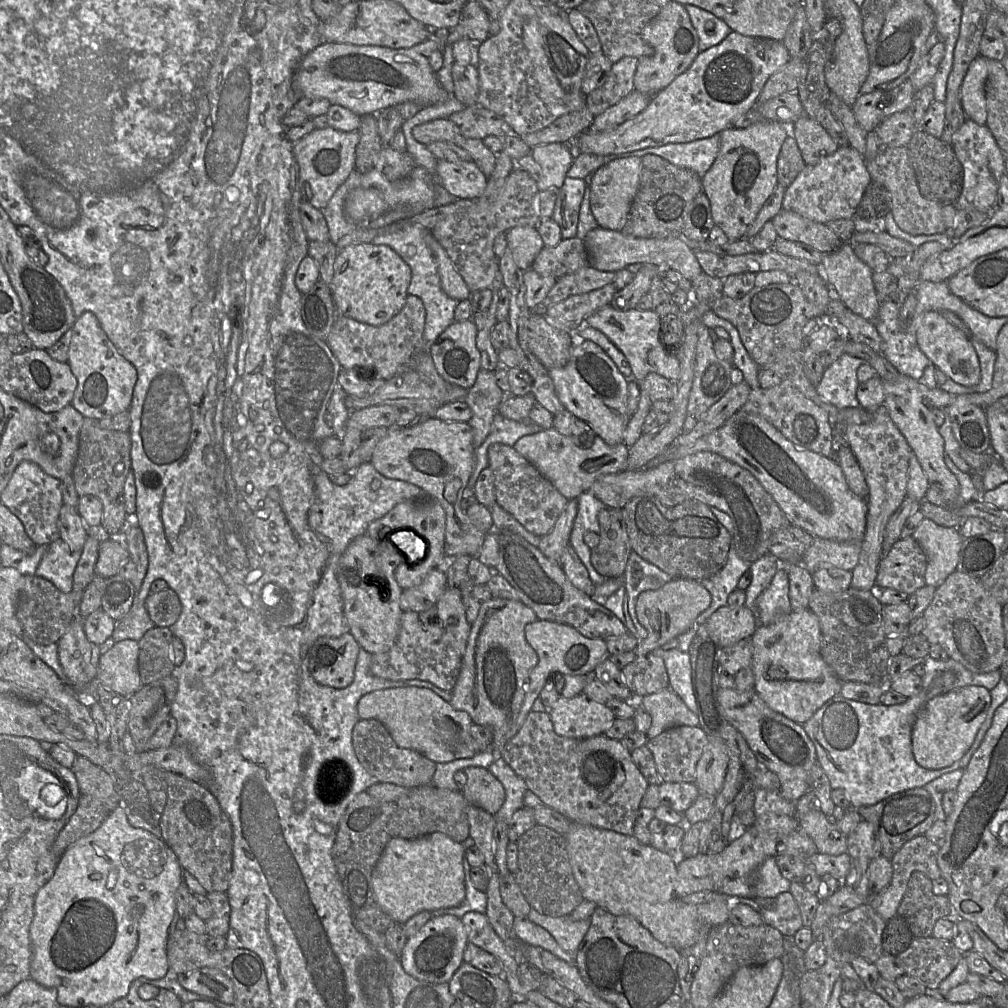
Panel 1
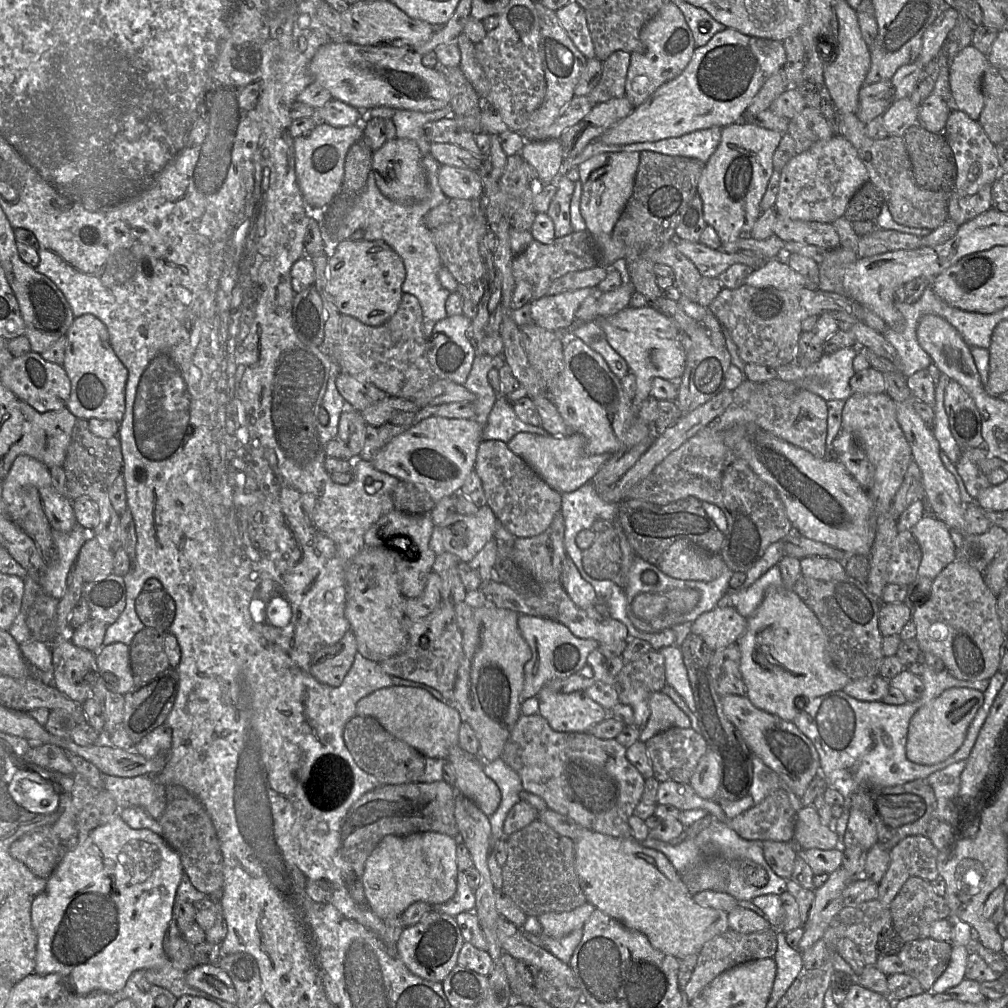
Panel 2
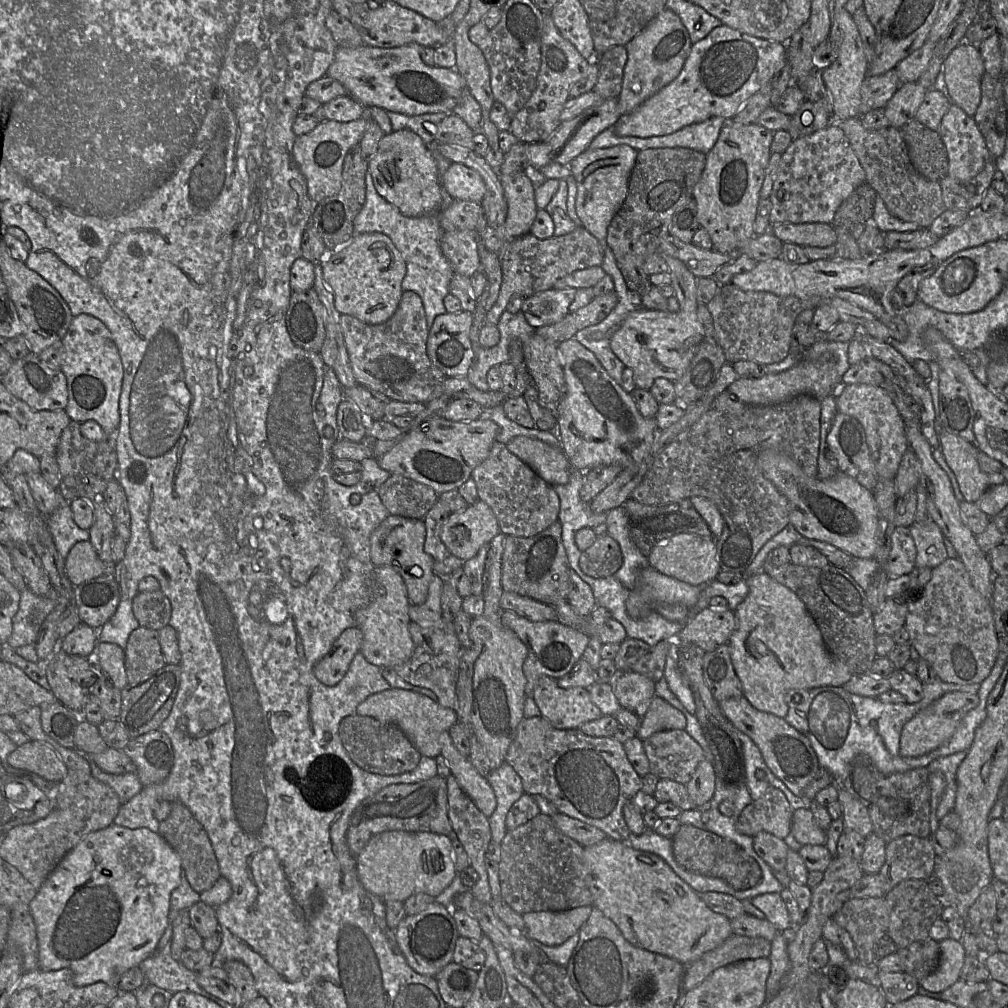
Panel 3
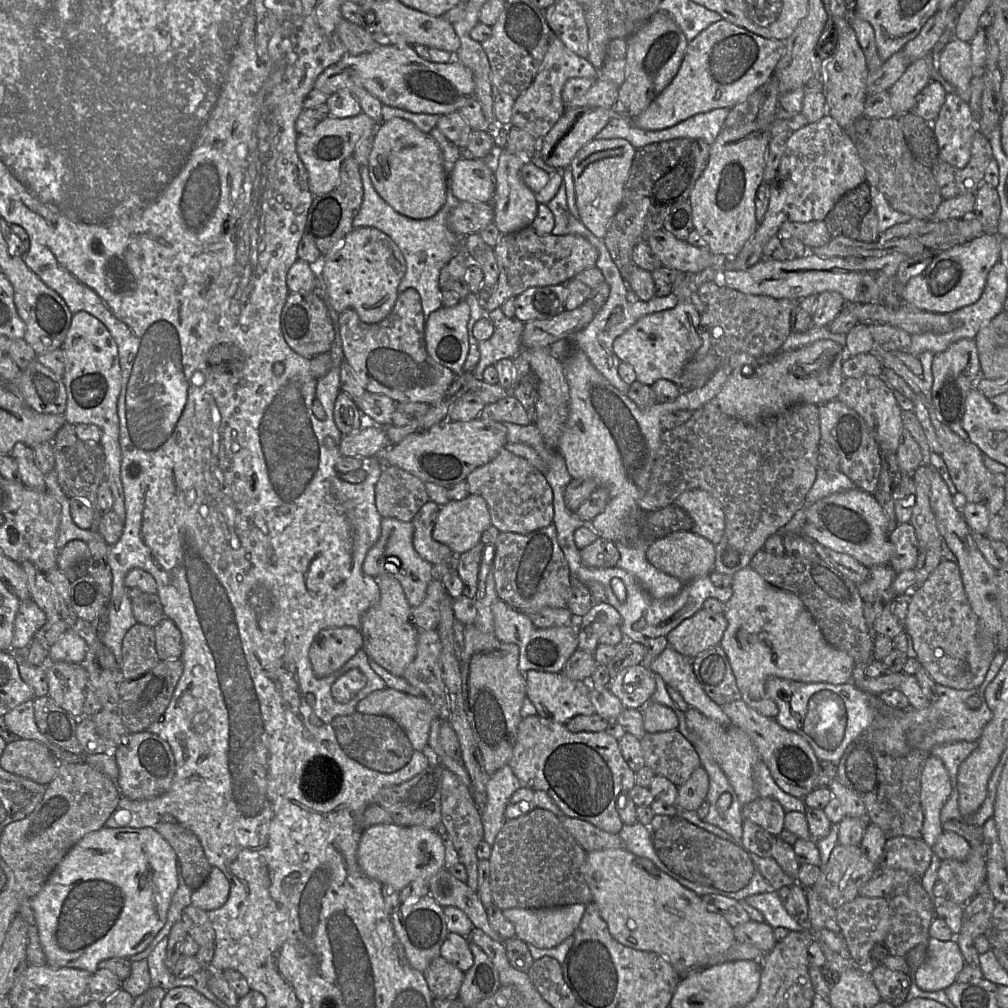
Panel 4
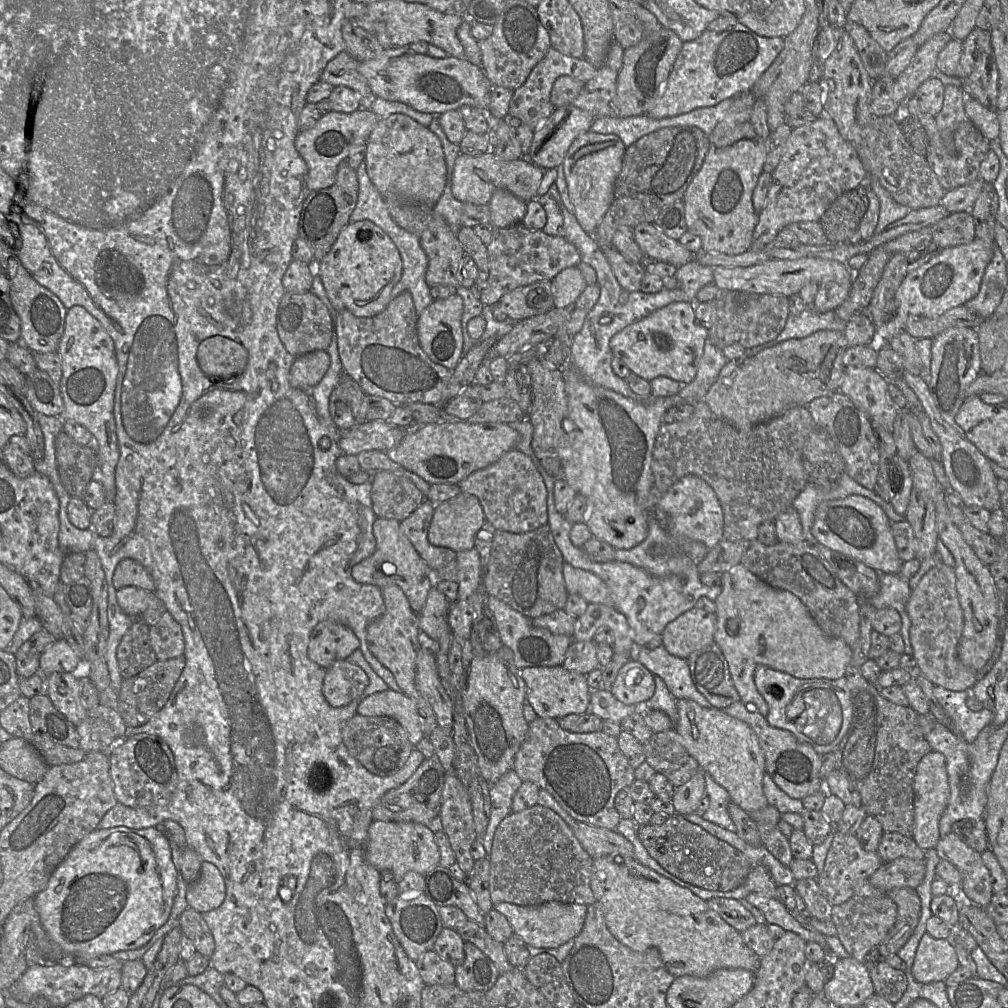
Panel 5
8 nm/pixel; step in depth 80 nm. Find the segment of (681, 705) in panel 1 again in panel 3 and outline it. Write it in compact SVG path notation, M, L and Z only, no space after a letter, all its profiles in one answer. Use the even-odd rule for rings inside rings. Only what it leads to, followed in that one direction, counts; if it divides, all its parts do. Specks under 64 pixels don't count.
M654 695L637 730L637 736L643 741L657 732L673 729L683 730L686 724L687 720L682 712L663 698Z

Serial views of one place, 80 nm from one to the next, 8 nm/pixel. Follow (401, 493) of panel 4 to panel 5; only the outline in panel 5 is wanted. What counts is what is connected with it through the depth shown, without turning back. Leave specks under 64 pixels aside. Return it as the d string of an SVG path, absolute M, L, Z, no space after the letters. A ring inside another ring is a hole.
M380 470L372 475L371 499L377 517L402 521L426 500L426 496L407 477Z

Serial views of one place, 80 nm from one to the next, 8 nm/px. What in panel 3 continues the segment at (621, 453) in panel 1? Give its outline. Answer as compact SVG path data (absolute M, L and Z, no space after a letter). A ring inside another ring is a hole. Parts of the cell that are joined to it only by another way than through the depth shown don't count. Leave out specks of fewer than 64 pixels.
M517 436L506 444L508 450L530 466L550 485L567 484L574 467L560 447L540 440Z

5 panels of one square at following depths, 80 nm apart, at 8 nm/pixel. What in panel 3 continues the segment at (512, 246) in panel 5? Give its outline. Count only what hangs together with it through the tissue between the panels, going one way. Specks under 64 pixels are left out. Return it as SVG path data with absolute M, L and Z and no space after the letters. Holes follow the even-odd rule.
M584 227L563 236L539 239L532 233L501 243L497 252L502 271L502 283L495 304L486 315L486 323L497 325L509 301L515 296L528 297L549 290L557 280L578 270L599 267L604 258L603 242L600 242Z

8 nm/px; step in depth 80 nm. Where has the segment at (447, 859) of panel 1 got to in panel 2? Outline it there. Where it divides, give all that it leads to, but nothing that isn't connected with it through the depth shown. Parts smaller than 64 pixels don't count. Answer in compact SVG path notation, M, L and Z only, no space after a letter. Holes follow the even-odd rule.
M438 832L385 836L368 857L363 874L367 906L382 920L400 916L417 901L445 903L456 893L457 841Z

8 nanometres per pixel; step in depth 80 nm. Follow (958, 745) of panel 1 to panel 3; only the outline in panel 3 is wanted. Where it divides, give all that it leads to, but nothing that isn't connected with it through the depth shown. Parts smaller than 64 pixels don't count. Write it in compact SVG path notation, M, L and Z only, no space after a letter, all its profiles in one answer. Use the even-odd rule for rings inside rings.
M954 691L944 694L904 725L900 737L900 755L919 757L939 748L951 738L961 718L978 704L977 693Z

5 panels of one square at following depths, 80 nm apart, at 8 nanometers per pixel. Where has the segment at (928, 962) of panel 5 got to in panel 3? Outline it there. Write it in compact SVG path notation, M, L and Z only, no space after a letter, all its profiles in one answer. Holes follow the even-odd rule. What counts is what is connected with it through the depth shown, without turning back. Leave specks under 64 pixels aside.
M952 938L939 942L940 960L937 969L919 982L926 991L941 993L958 980L966 957L962 944Z

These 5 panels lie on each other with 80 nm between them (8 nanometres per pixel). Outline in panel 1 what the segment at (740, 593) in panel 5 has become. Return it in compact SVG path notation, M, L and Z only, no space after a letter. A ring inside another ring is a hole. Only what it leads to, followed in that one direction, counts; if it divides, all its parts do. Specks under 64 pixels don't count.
M809 608L780 616L775 622L759 624L751 636L753 645L752 669L754 690L772 710L788 719L803 724L828 700L840 694L843 681L821 656L822 634L817 615Z

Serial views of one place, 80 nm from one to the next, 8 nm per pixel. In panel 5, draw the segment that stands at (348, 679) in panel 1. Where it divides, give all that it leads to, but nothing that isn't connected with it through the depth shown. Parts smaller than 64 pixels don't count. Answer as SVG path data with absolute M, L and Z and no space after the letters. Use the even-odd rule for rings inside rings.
M331 620L319 622L310 635L308 657L327 669L339 660L345 660L360 648L360 640L347 626Z

